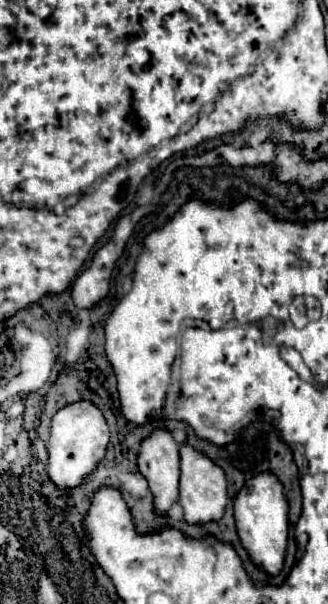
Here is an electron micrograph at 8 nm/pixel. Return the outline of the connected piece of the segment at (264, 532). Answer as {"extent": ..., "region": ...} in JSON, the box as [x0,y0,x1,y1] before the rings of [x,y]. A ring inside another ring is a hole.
{"extent":[235,471,289,575],"region":[[[263,471],[263,475],[251,477],[235,497],[235,521],[241,543],[251,555],[253,563],[265,569],[269,575],[277,575],[283,567],[289,533],[287,513],[289,503],[285,499],[283,485],[279,483],[279,479],[275,479],[275,475],[271,475],[271,471]]]}

